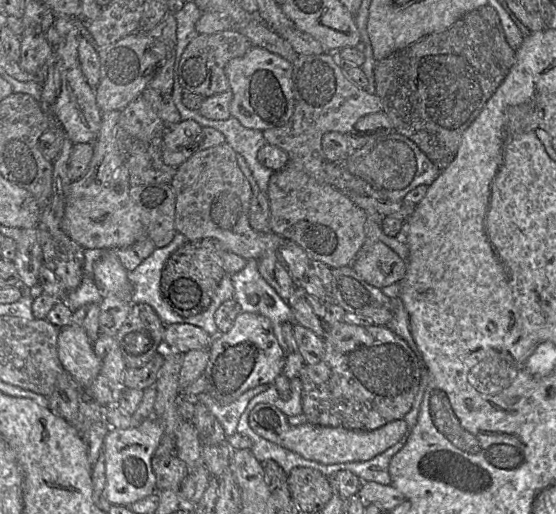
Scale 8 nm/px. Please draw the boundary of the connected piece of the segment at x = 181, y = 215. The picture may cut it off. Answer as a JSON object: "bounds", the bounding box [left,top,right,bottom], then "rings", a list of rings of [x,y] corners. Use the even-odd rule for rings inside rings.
{"bounds":[170,143,285,259],"rings":[[[227,143],[196,150],[185,162],[176,168],[170,183],[175,194],[175,230],[188,240],[203,238],[217,239],[227,251],[242,258],[259,259],[267,251],[277,251],[285,239],[273,232],[257,232],[249,224],[248,212],[252,196],[251,185],[237,164],[237,153]]]}

